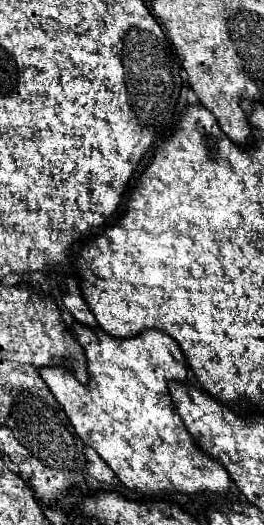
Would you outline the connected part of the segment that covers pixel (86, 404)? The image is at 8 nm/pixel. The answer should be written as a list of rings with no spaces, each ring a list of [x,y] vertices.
[[[73,321],[71,327],[75,331],[79,345],[85,349],[87,355],[87,373],[89,373],[87,385],[81,385],[77,377],[67,367],[61,365],[43,367],[39,369],[39,375],[47,383],[59,405],[65,409],[77,435],[99,453],[99,457],[113,469],[117,479],[129,489],[135,489],[145,495],[173,493],[173,491],[187,495],[201,491],[227,493],[231,485],[227,471],[219,461],[213,461],[197,447],[195,439],[187,433],[183,419],[179,417],[167,389],[167,381],[187,379],[187,361],[177,341],[159,329],[145,329],[137,337],[119,339],[107,335],[101,327],[87,327],[81,325],[79,321]]]

